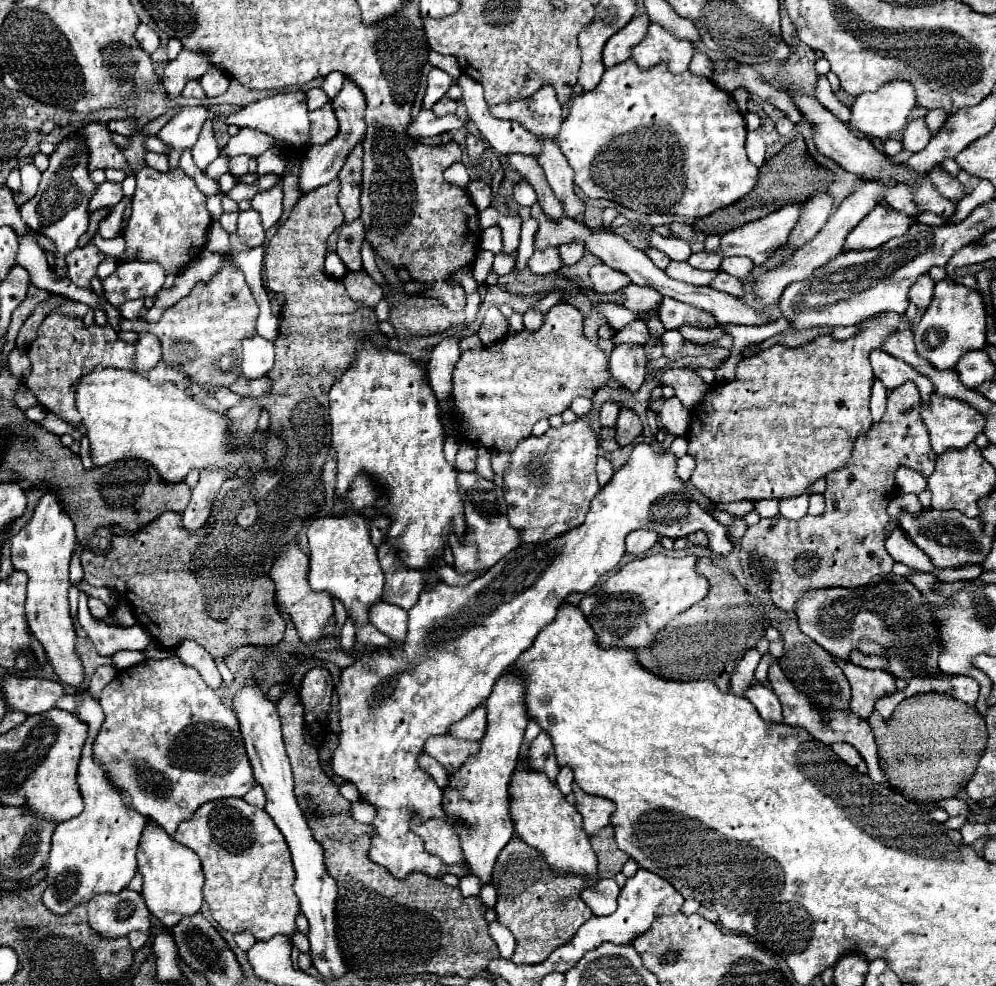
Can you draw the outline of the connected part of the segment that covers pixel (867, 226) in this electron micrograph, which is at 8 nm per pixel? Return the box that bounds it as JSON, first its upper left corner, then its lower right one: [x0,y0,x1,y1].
[845,205,911,251]

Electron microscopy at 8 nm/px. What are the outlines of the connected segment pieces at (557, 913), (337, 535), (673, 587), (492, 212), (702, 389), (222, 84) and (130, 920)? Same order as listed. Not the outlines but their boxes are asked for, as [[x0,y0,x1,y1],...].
[[493,839,593,963],[307,515,383,625],[579,555,707,649],[481,207,499,229],[661,367,709,409],[199,67,229,97],[87,889,151,937]]

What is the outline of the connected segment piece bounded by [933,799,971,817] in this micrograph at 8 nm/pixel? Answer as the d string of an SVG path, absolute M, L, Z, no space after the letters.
M945 799L943 803L933 805L933 809L935 809L935 807L945 809L951 817L953 817L953 815L965 815L965 813L969 813L969 811L971 811L971 809L969 809L969 805L967 805L965 801L959 801L959 799Z

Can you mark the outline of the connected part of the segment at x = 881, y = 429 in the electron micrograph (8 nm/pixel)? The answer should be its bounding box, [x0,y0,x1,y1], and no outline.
[741,383,935,611]

